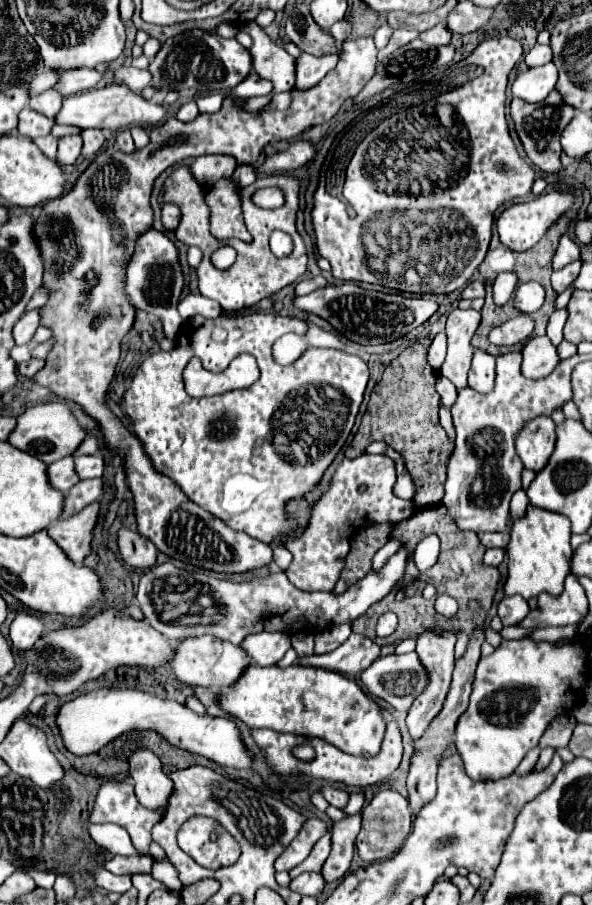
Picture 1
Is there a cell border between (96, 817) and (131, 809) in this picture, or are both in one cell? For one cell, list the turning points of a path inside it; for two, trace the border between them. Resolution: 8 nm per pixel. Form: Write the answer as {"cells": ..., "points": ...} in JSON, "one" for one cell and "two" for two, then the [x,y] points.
{"cells":"one","points":[[113,816]]}

